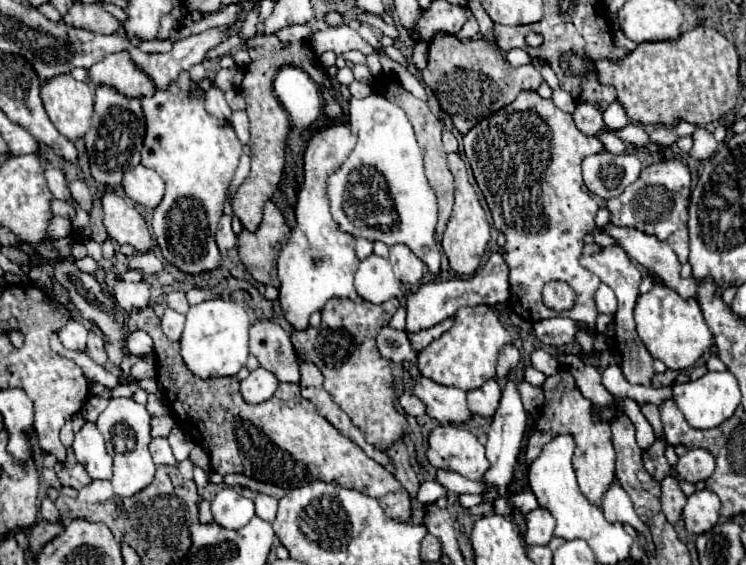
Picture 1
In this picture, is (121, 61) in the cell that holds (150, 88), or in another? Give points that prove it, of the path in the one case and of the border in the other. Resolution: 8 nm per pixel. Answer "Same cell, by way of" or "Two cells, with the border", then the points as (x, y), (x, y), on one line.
Same cell, by way of (133, 78)

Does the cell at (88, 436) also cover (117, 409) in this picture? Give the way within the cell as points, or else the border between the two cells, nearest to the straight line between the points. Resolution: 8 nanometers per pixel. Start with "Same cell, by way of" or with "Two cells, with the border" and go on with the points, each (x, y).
Two cells, with the border (95, 423), (104, 437), (106, 450), (113, 460), (113, 476), (111, 481)

